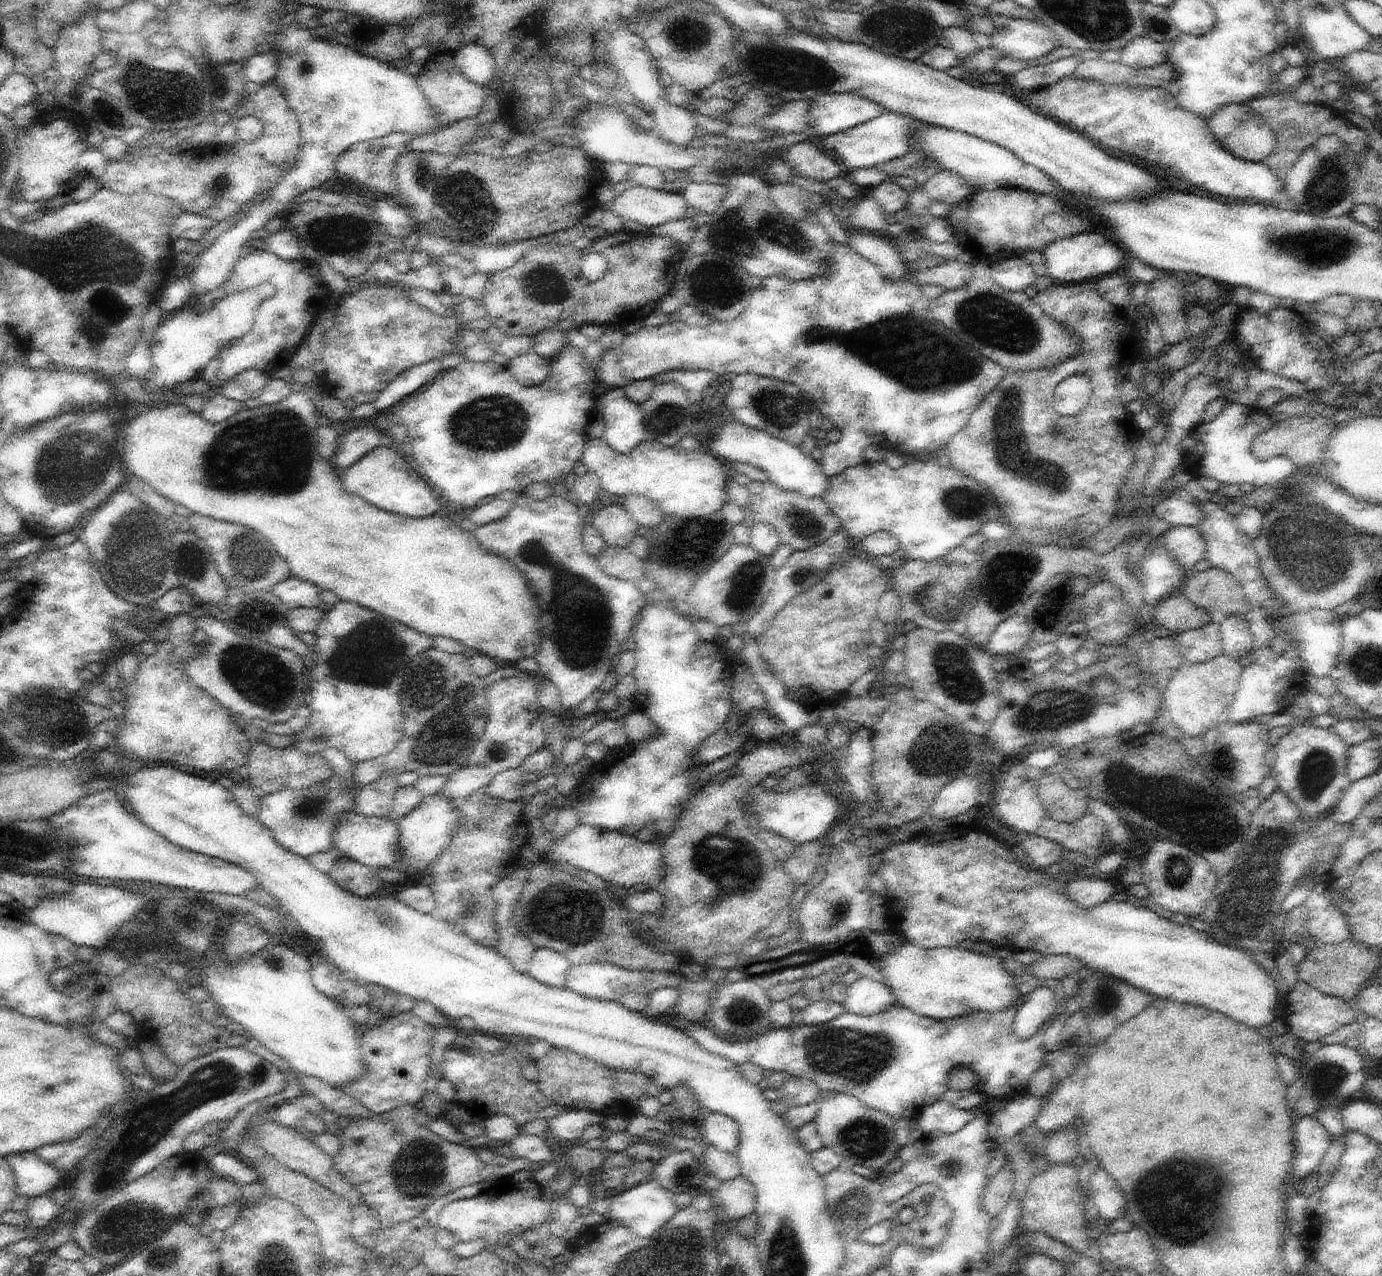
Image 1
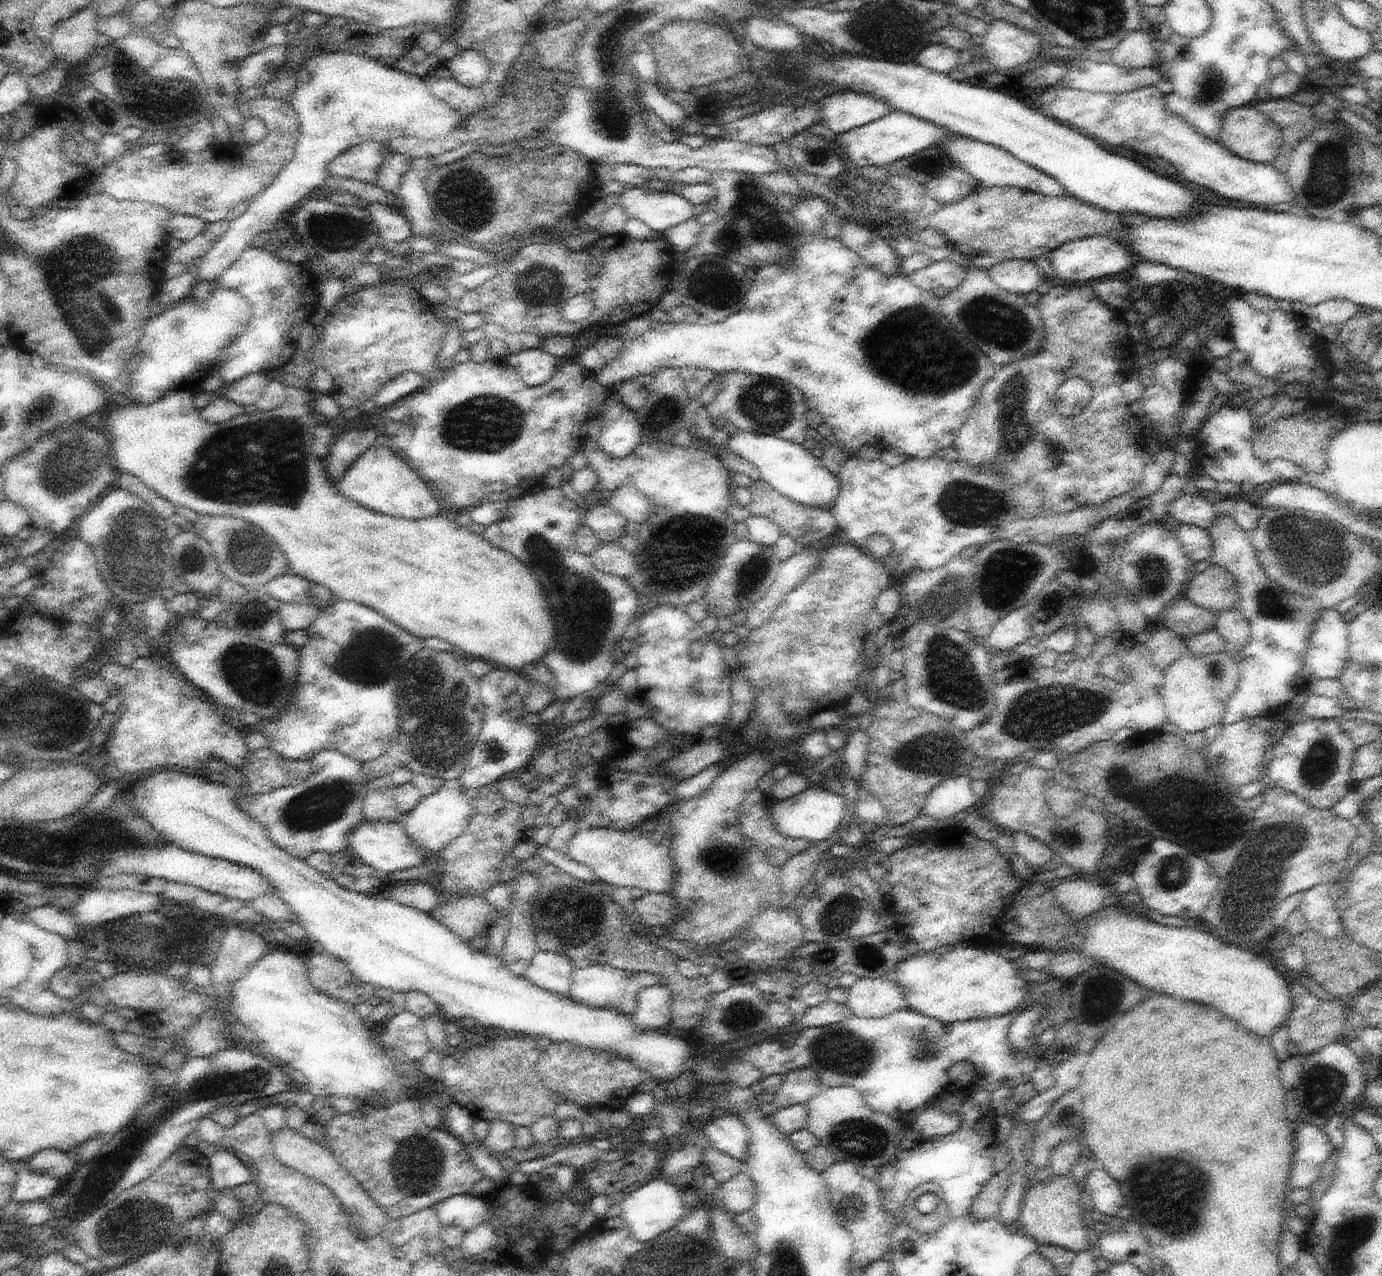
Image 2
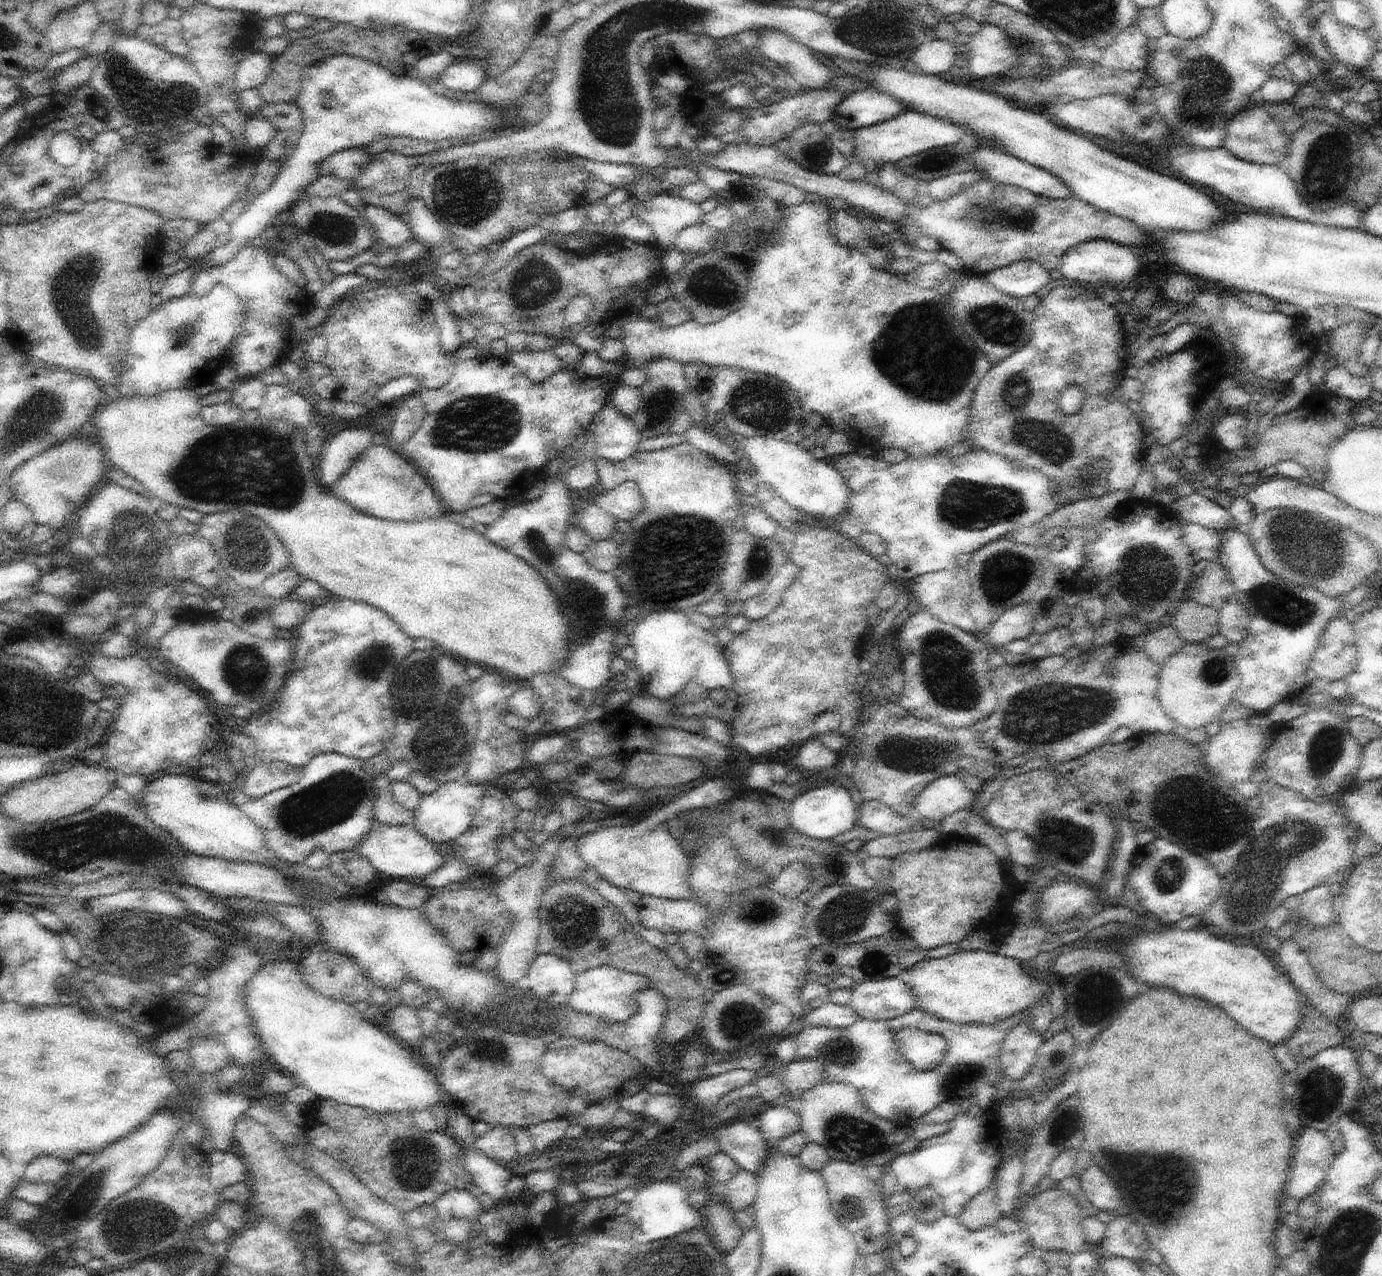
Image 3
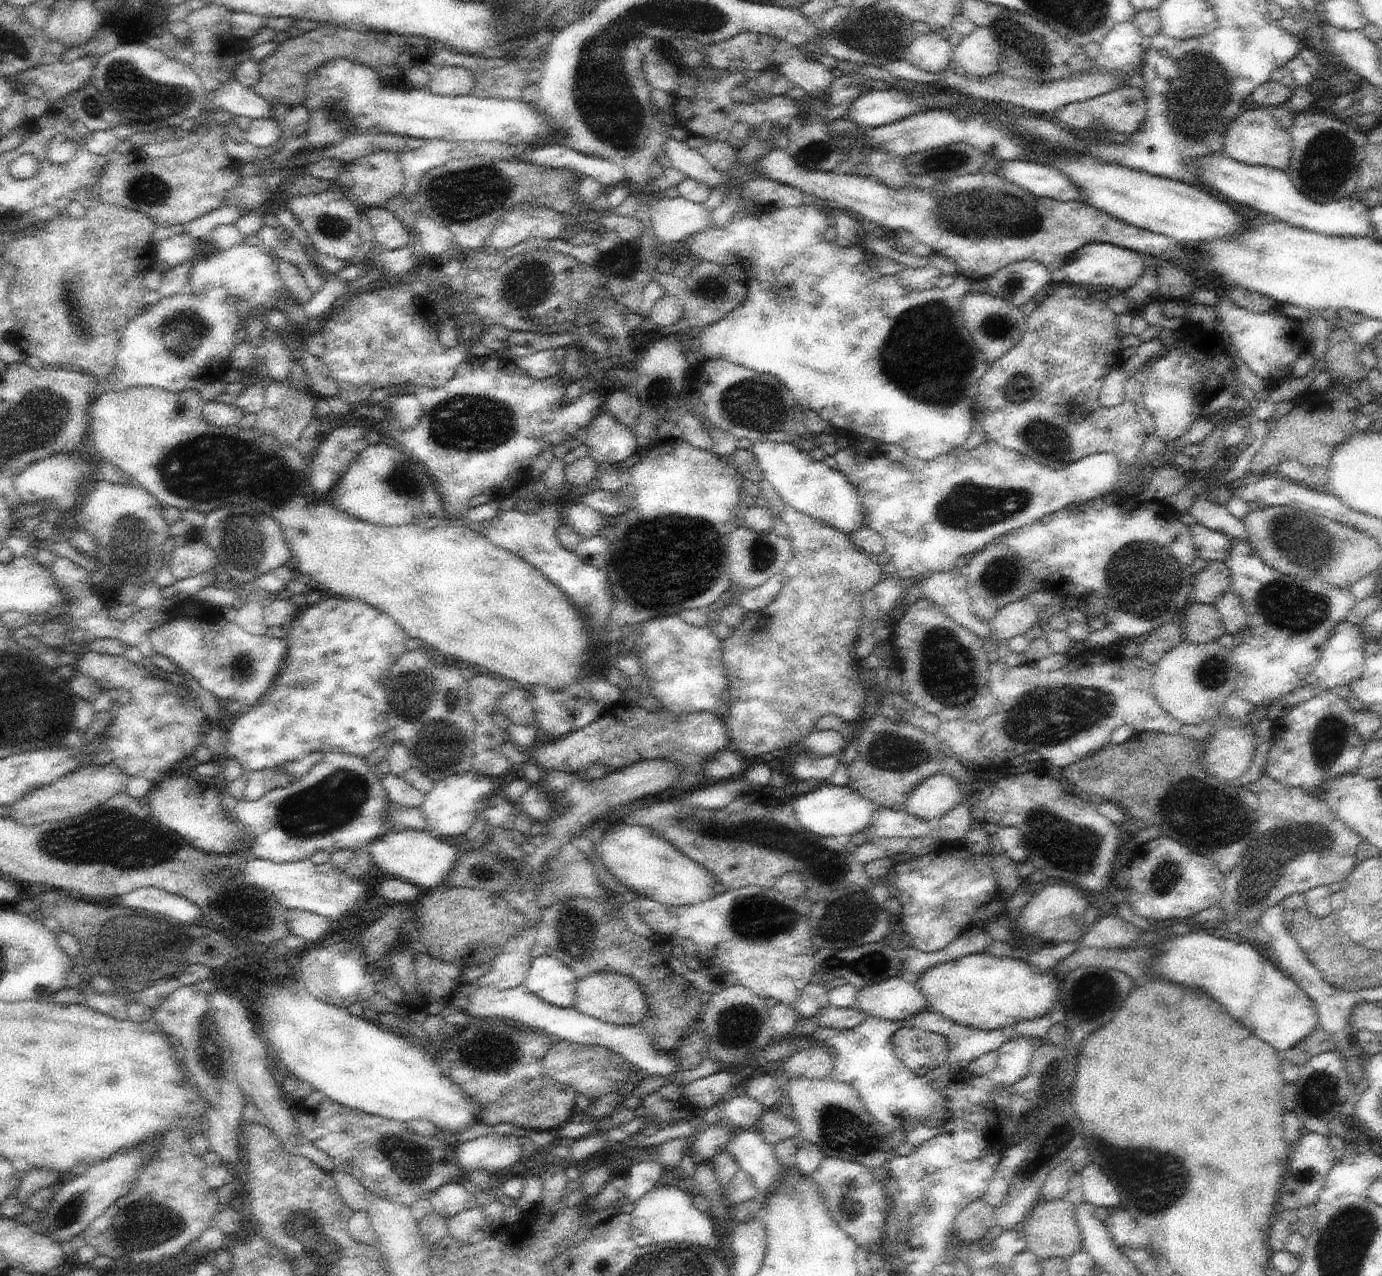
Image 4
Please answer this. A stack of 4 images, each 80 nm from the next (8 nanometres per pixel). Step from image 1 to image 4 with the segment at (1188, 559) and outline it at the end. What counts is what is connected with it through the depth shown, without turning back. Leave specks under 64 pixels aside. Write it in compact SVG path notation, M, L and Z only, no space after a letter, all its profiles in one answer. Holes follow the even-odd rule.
M1200 523L1188 525L1196 547L1197 556L1206 561L1224 561L1231 549L1231 540L1226 533L1215 531Z

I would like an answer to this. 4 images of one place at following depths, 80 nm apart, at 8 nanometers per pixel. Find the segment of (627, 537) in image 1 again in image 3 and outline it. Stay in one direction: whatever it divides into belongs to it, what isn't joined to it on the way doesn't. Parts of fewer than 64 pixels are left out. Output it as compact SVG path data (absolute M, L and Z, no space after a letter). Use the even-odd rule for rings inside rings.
M590 504L577 513L576 524L596 541L612 538L618 528L616 524L620 524L620 521L598 505Z

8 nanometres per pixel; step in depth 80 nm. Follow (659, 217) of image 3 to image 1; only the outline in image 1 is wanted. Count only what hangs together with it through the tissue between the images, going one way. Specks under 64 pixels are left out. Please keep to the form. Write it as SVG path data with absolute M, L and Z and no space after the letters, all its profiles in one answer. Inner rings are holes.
M632 186L616 195L611 202L610 209L625 222L634 220L650 228L680 220L690 208L680 193L644 186Z

